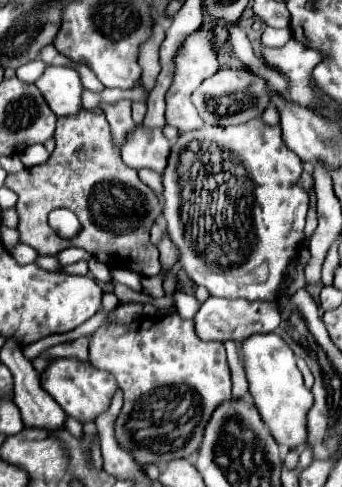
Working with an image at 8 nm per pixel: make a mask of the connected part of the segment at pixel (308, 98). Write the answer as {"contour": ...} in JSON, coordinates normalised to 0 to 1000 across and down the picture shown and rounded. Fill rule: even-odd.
{"contour":[[[848,82],[825,99],[766,94],[766,119],[842,160],[842,193],[854,209],[889,222],[947,218],[947,209],[912,185],[912,144],[947,123],[942,107],[901,99],[871,82]]]}

